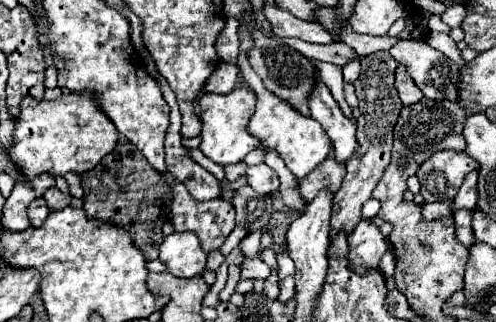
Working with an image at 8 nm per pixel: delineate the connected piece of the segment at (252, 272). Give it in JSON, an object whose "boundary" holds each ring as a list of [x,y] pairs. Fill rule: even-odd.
{"boundary":[[[258,254],[254,258],[245,258],[240,267],[241,279],[266,280],[270,275],[270,268],[262,261]]]}

